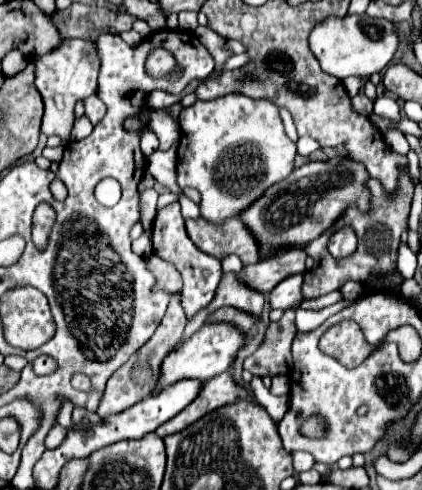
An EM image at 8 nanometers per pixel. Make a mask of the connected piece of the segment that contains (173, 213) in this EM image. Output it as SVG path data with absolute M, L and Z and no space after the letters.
M179 202L167 204L167 206L157 210L157 216L155 216L155 222L153 222L153 230L151 230L151 242L153 242L153 254L159 256L161 260L173 264L177 268L177 272L181 274L181 280L183 280L181 306L183 306L187 318L193 318L195 312L199 312L201 308L205 308L213 300L215 290L217 290L219 280L221 280L221 274L223 274L221 272L221 262L215 260L213 256L203 254L189 240L189 236L185 232L185 226L183 226L183 216L181 216Z

